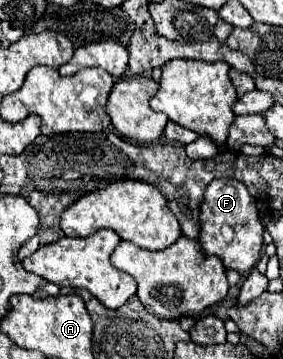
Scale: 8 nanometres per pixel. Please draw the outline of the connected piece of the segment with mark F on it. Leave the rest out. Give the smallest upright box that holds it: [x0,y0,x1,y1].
[200,179,264,273]

